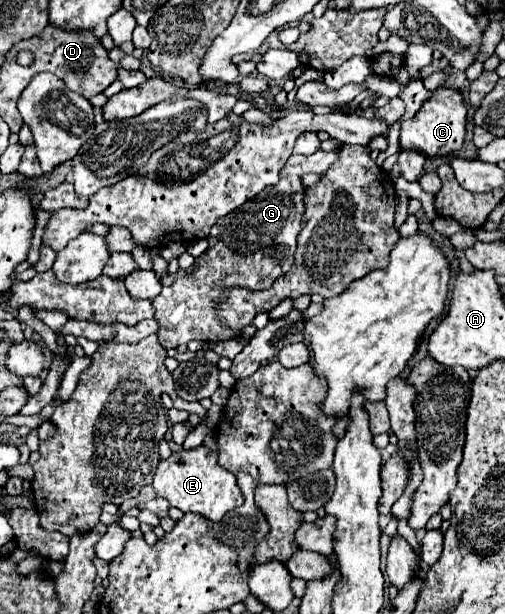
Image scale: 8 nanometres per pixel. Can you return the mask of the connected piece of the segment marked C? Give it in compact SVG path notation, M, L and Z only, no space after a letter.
M438 87L422 109L408 121L402 121L400 149L418 151L426 157L446 157L456 153L466 141L466 105L458 89Z

